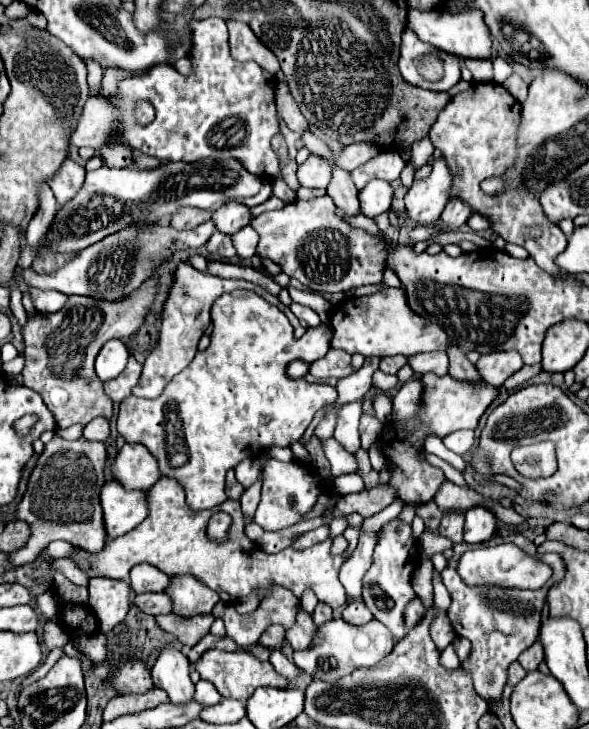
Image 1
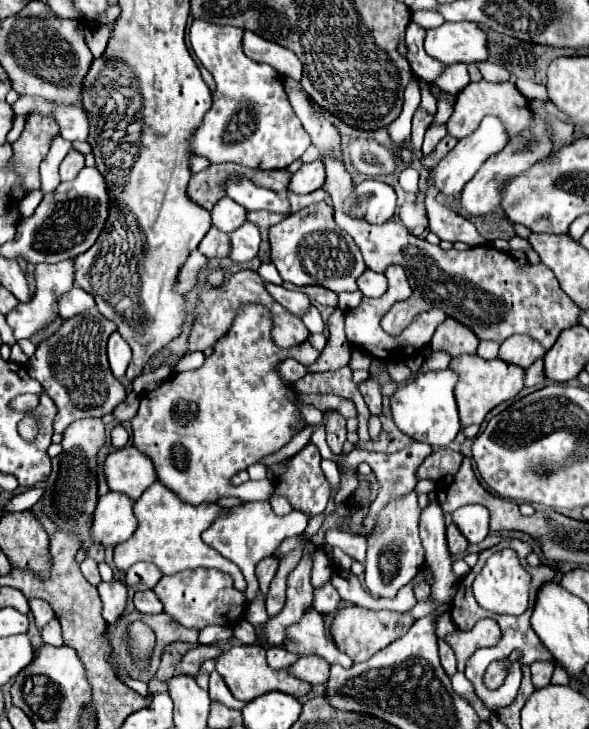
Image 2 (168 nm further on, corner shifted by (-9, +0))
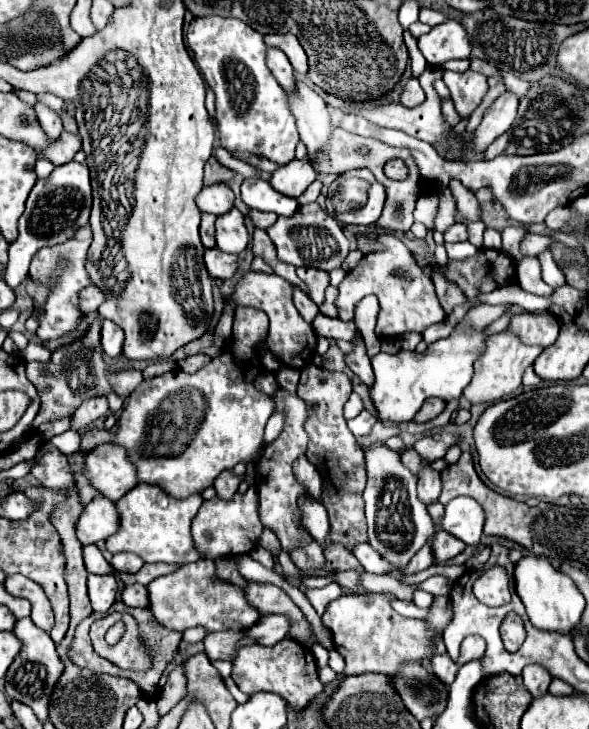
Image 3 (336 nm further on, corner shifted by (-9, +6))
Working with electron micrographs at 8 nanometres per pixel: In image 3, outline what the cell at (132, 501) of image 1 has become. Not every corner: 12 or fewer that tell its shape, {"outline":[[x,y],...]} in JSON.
{"outline":[[94,498],[76,520],[83,546],[118,530],[108,498]]}

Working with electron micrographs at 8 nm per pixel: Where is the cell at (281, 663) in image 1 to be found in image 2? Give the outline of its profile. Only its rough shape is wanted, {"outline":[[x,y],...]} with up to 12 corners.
{"outline":[[320,656],[298,658],[290,674],[316,686],[330,676]]}

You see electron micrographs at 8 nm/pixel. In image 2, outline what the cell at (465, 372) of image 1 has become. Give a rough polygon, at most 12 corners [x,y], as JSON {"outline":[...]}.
{"outline":[[446,318],[434,332],[432,352],[452,358],[476,354],[478,340],[466,326]]}

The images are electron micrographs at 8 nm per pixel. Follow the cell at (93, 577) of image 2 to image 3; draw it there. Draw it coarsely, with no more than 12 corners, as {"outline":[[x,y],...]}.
{"outline":[[84,546],[84,564],[92,574],[118,576],[96,546]]}

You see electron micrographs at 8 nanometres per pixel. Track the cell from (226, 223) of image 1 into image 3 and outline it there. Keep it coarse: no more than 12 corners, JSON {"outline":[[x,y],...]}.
{"outline":[[226,184],[204,186],[196,196],[202,212],[224,214],[234,206]]}

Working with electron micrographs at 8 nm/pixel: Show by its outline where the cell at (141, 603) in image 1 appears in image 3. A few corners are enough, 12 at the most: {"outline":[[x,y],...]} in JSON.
{"outline":[[142,584],[122,590],[122,602],[130,608],[148,606],[148,590]]}

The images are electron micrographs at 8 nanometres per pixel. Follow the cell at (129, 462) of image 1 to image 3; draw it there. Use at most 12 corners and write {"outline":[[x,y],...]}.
{"outline":[[102,444],[84,456],[84,476],[108,500],[132,490],[126,450]]}

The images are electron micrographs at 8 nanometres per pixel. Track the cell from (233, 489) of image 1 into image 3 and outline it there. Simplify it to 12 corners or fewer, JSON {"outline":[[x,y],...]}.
{"outline":[[222,472],[214,488],[218,498],[232,500],[242,476]]}

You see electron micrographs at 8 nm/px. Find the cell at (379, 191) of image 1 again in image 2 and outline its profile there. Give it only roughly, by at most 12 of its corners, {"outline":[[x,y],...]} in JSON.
{"outline":[[378,180],[356,184],[354,216],[372,224],[396,212],[396,192]]}

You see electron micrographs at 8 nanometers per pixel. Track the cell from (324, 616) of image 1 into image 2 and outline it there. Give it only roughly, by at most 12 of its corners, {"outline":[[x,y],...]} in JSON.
{"outline":[[330,584],[314,590],[314,608],[320,614],[334,614],[340,606]]}

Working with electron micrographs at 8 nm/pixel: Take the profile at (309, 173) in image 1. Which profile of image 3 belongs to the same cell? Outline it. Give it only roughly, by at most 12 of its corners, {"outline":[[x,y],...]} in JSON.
{"outline":[[306,158],[276,168],[268,182],[298,198],[314,180]]}

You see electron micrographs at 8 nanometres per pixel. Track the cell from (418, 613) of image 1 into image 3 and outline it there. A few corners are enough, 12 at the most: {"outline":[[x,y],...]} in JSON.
{"outline":[[430,544],[408,562],[404,574],[416,574],[434,564]]}

